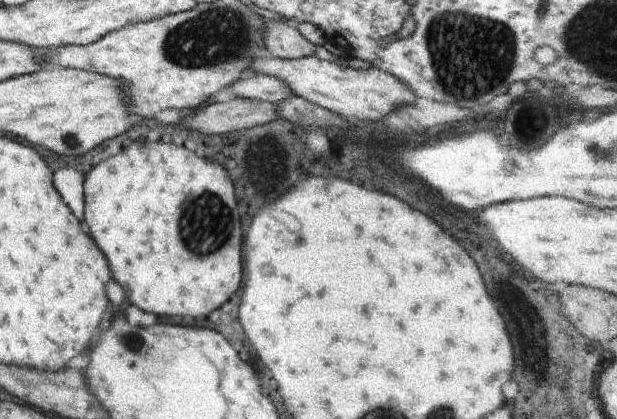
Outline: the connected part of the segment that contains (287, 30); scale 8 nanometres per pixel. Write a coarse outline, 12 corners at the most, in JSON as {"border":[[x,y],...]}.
{"border":[[286,20],[264,24],[274,58],[315,56],[316,45]]}

